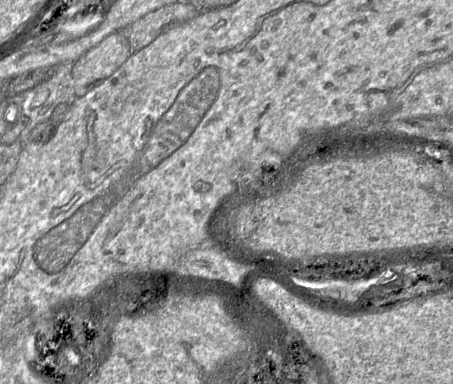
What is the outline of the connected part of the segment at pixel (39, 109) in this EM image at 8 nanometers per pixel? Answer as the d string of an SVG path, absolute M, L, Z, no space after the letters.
M73 63L56 66L55 74L34 88L18 94L22 99L22 116L27 118L27 126L17 140L26 143L30 132L39 123L49 121L59 104L72 104L77 98L72 78Z

